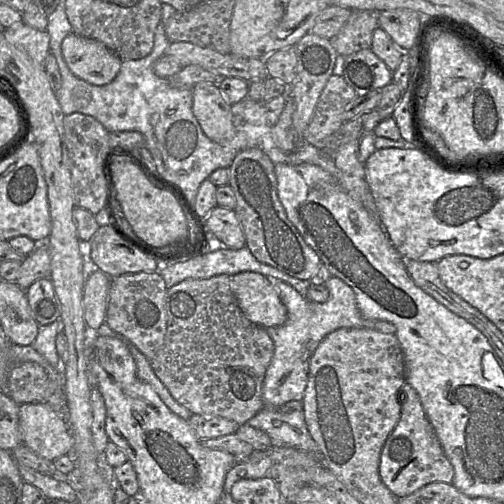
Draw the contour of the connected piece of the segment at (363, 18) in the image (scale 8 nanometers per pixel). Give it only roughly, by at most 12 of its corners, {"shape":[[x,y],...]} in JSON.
{"shape":[[352,10],[329,39],[349,56],[370,48],[379,12]]}

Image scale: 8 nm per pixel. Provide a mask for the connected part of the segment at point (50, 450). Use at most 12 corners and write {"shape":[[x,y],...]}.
{"shape":[[20,404],[22,443],[48,460],[72,454],[65,418]]}

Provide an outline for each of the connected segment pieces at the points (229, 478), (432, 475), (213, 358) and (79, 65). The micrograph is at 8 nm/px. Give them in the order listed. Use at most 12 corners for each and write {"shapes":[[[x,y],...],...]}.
{"shapes":[[[253,451],[225,476],[230,494],[240,479],[269,477],[268,451]],[[406,382],[380,453],[397,499],[452,484],[453,466]],[[231,276],[166,291],[151,367],[192,415],[244,425],[274,354]],[[74,33],[61,51],[76,77],[111,83],[123,61],[102,42]]]}

